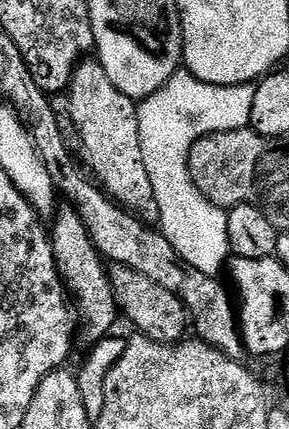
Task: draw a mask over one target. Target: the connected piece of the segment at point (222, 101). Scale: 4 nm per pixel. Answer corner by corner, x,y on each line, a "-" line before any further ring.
179,73
173,75
159,91
152,93
137,104
140,149
144,157
144,167
148,172
148,177
151,178
153,196
156,197
161,233
193,268
214,278
223,272
231,254
227,225
228,213
208,201
199,192
199,187
195,185
195,182
191,180
191,149
192,145
198,139
204,138
205,135
249,128
252,117
252,101
256,101
254,88
254,83
241,83
231,87
212,85
200,81
189,73

